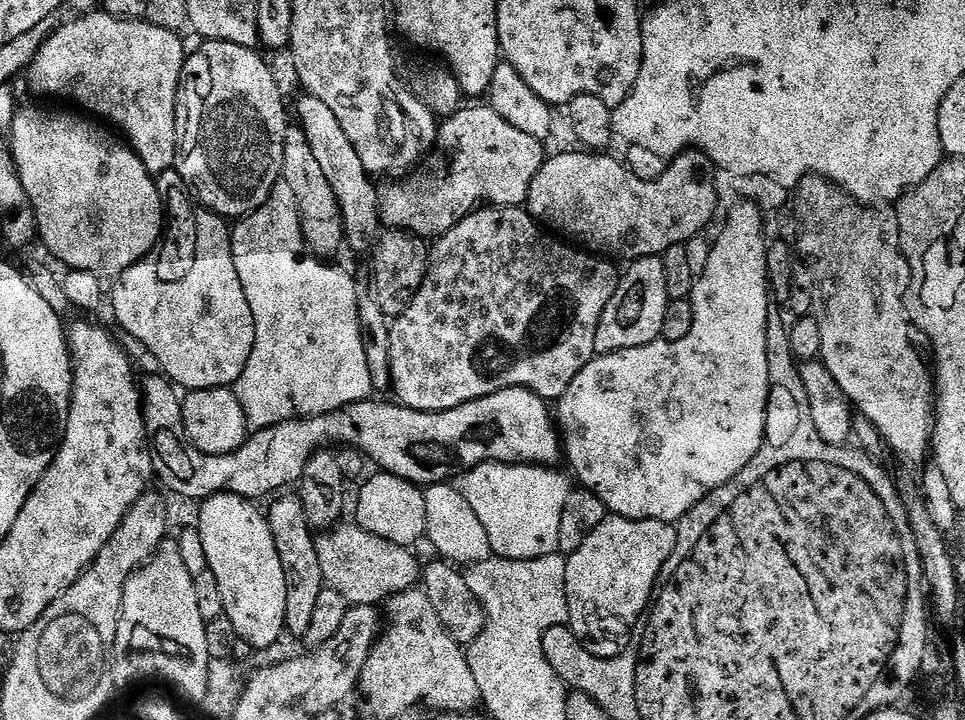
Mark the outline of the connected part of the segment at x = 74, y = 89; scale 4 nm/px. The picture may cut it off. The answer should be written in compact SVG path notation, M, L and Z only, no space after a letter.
M103 10L88 12L60 25L48 35L26 69L28 88L36 96L57 96L60 100L69 100L85 108L80 109L85 113L109 125L117 124L112 126L119 129L138 158L142 158L148 172L172 172L178 155L176 96L180 92L180 75L186 59L184 44L180 39L177 33L162 30L162 26L154 26L143 18L111 16Z

